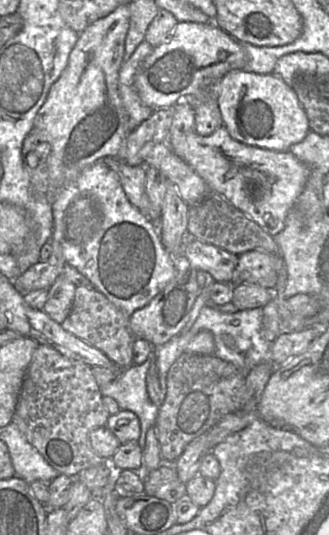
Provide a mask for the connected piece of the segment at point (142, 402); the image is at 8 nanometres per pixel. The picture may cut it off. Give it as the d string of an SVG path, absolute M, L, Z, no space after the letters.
M154 355L139 365L131 365L120 369L118 375L110 382L99 387L103 397L113 398L121 410L132 411L140 421L140 437L138 444L143 451L146 434L155 425L158 407L150 400L147 392L146 375L155 361Z

